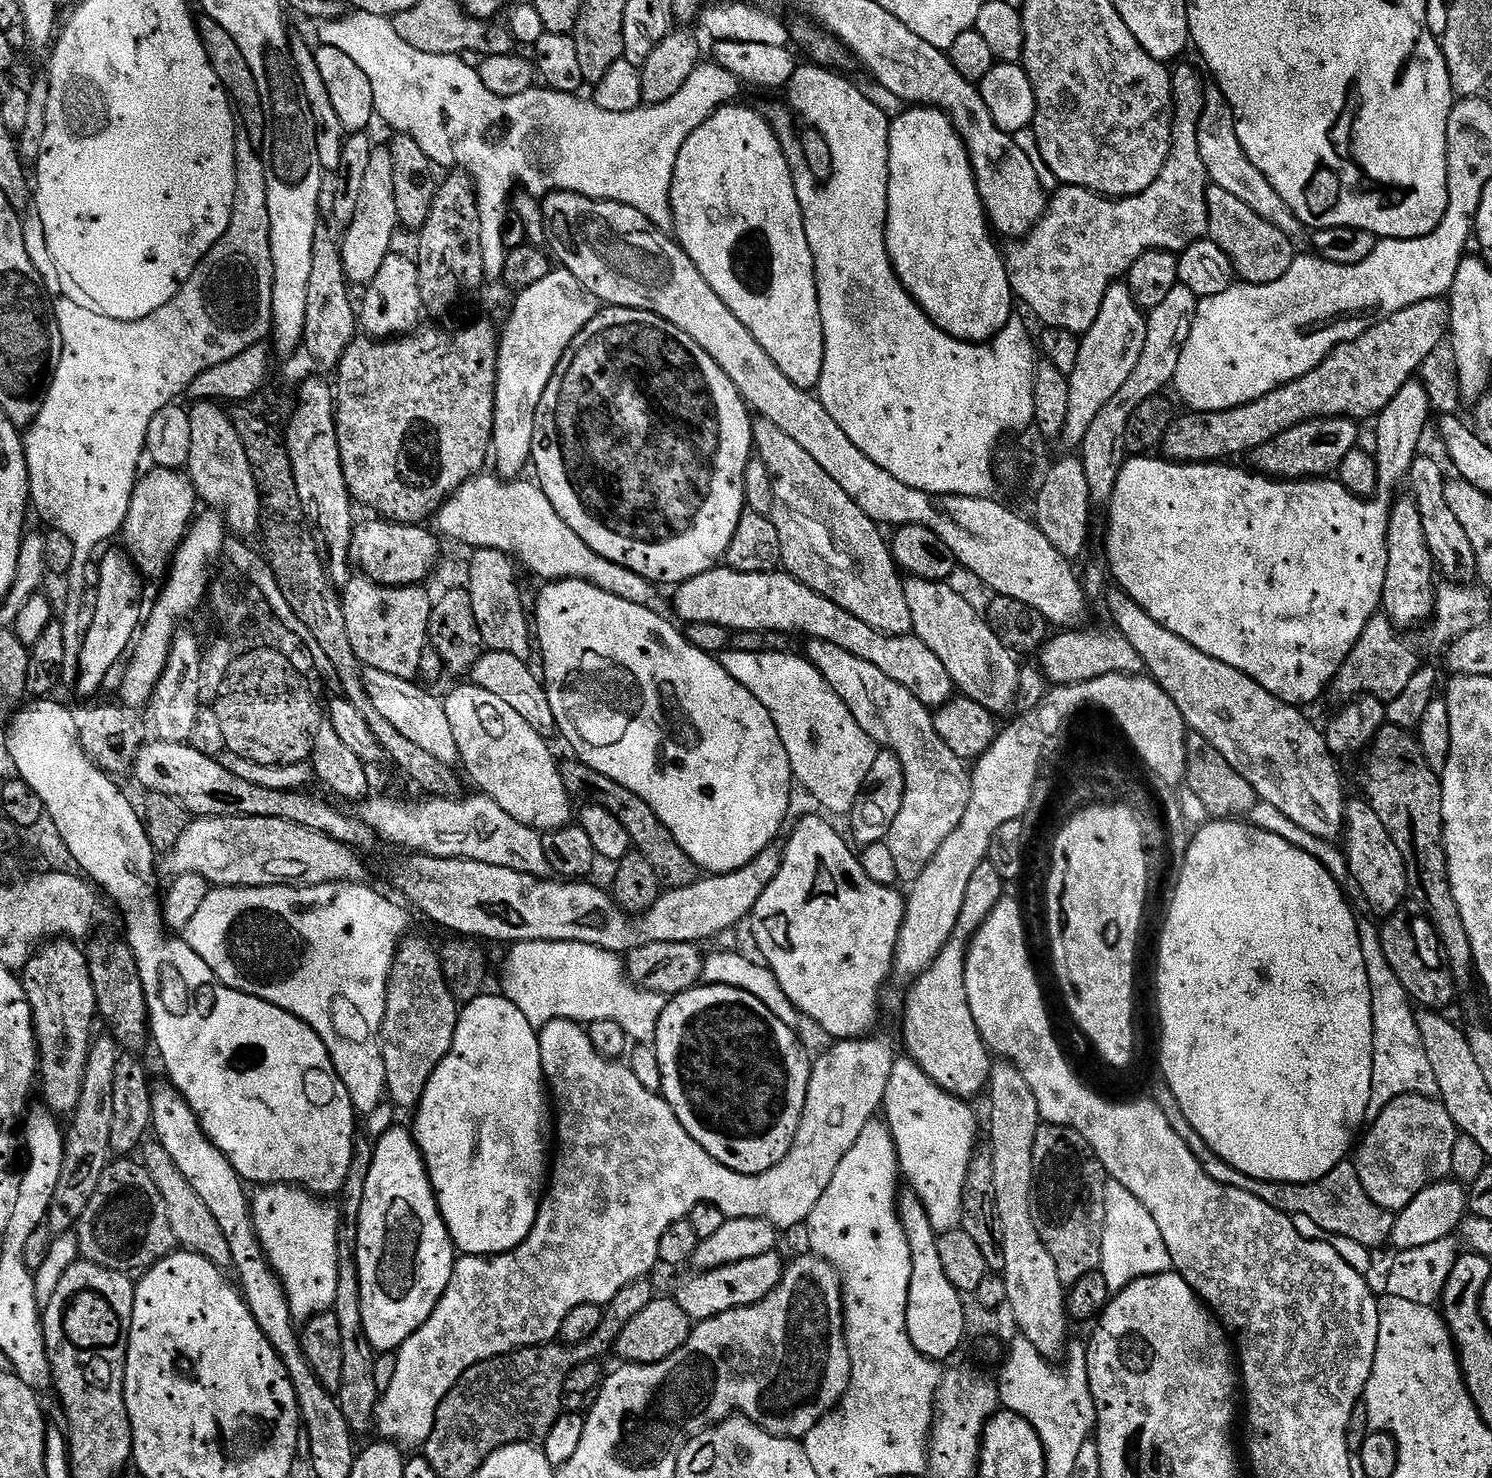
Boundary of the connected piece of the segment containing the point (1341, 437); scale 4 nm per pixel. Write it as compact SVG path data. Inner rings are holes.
M1326 416L1299 424L1286 430L1286 434L1278 434L1278 438L1255 448L1250 453L1251 467L1265 476L1271 476L1273 480L1331 477L1339 473L1342 458L1346 458L1346 454L1350 454L1350 450L1361 443L1360 428L1357 421L1342 416Z

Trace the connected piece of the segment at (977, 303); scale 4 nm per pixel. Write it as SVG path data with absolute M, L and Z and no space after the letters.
M912 106L900 117L889 123L890 138L890 166L888 167L888 225L886 226L886 246L892 259L892 265L896 271L896 277L902 282L902 286L918 302L918 306L931 320L946 334L950 334L956 340L969 342L988 342L997 336L1009 320L1013 319L1012 304L1014 305L1014 293L1008 281L1008 265L1005 257L996 249L992 241L993 229L990 227L988 218L984 214L984 203L978 194L976 175L972 169L972 159L968 156L968 148L964 139L958 134L958 130L952 125L952 118L946 112L931 106Z

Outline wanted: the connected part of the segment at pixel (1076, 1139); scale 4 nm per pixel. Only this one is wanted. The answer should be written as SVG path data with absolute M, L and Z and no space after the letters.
M1041 1123L1038 1134L1034 1138L1034 1170L1032 1171L1032 1196L1030 1197L1030 1214L1034 1218L1034 1226L1038 1230L1038 1238L1042 1238L1042 1246L1046 1246L1046 1250L1050 1250L1050 1258L1054 1258L1054 1266L1058 1266L1058 1278L1066 1286L1071 1286L1079 1282L1079 1280L1089 1274L1090 1271L1099 1269L1100 1259L1102 1258L1102 1238L1104 1223L1106 1222L1105 1203L1103 1201L1103 1190L1106 1181L1106 1173L1102 1162L1094 1154L1094 1150L1090 1146L1090 1142L1086 1142L1086 1138L1082 1138L1082 1134L1078 1134L1078 1130L1067 1128L1066 1126L1058 1126L1057 1124Z

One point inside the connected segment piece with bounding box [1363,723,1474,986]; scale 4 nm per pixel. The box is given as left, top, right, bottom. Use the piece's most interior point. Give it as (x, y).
(1404, 790)

